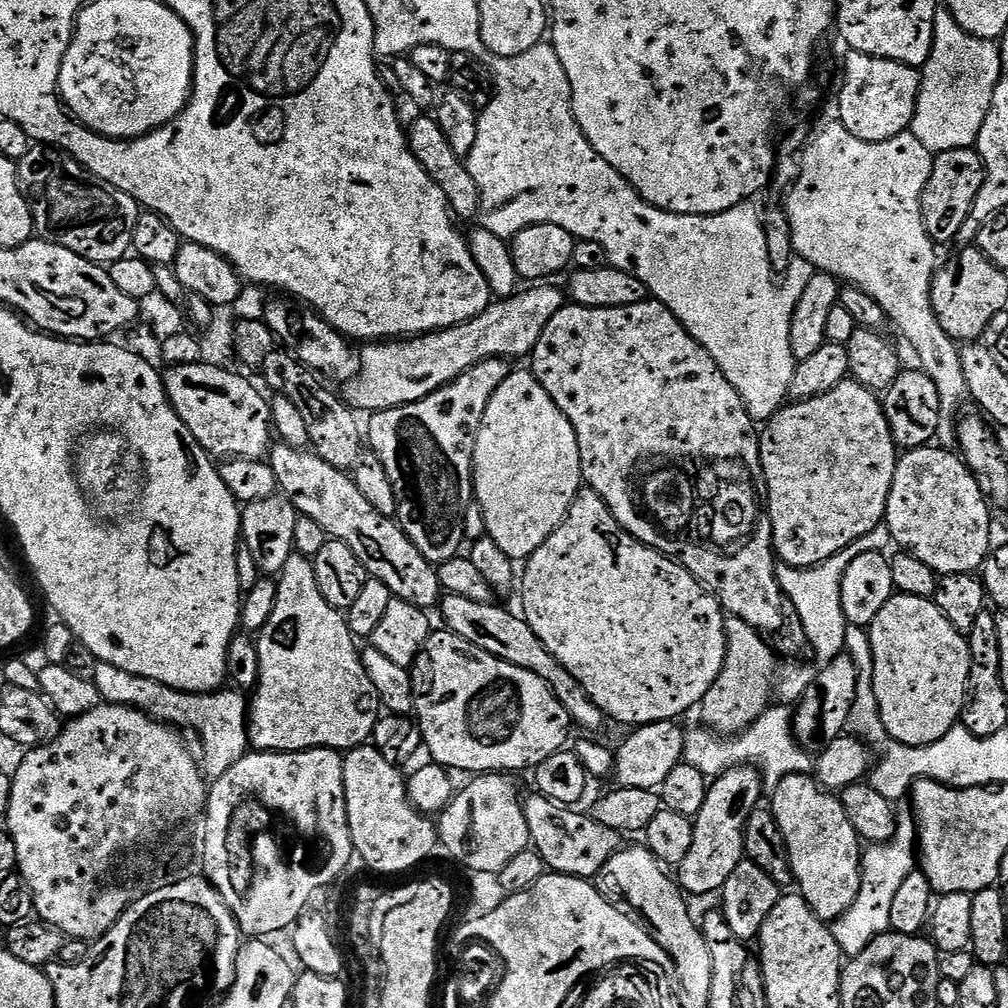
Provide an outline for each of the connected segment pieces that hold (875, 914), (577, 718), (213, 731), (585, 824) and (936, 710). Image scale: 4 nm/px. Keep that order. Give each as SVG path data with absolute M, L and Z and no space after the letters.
M908 806L896 808L896 836L885 844L873 844L863 849L860 857L860 889L858 898L854 900L850 910L836 920L830 927L838 942L841 953L851 958L862 954L874 938L891 929L890 909L894 906L894 898L898 898L898 890L902 890L902 882L910 878L910 874L918 868L918 837L916 834L916 817Z
M449 595L441 599L438 612L444 615L443 627L458 638L466 638L470 646L478 646L478 650L486 650L486 654L494 654L494 658L502 658L514 666L522 666L538 674L538 678L548 683L558 702L562 702L573 725L581 724L588 731L585 733L596 734L592 732L598 731L606 724L604 711L588 697L586 690L582 690L574 674L570 674L570 670L566 670L566 666L562 666L562 662L558 662L558 658L554 658L550 650L546 650L546 646L542 646L542 638L538 638L538 634L530 630L528 621L523 615L516 613L515 616L514 613L499 608L496 602L470 602L470 598Z
M101 663L97 666L95 682L100 691L101 701L136 708L152 719L180 730L193 728L204 743L202 768L209 781L221 780L249 751L246 702L238 696L240 694L237 691L217 690L211 694L183 692L174 690L170 686L156 684L150 678L138 678L134 674L126 674L126 670L118 670L118 666Z
M533 794L532 797L524 800L526 824L530 830L530 844L542 857L545 865L551 871L560 872L563 876L577 876L583 880L592 880L599 877L606 862L610 862L610 858L620 851L622 836L621 833L610 830L610 826L602 826L602 822L598 822L591 815L583 816L582 813L576 811L580 810L567 804L559 804L539 794Z
M893 594L890 602L878 610L872 627L867 629L874 658L874 694L877 695L882 722L890 736L917 748L938 742L961 719L969 694L970 650L965 633L959 632L931 599L923 600Z

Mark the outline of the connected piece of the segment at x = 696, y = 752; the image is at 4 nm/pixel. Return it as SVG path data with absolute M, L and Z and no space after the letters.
M787 705L769 707L747 731L734 737L726 737L702 726L692 729L689 727L684 736L683 761L702 770L709 778L720 776L736 767L750 765L760 771L765 787L770 790L774 790L789 776L813 775L816 760L797 742L792 728L793 714L793 709Z

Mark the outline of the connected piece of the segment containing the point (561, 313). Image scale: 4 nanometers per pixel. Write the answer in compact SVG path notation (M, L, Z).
M649 298L634 306L622 306L621 308L584 308L580 304L569 303L562 310L558 310L554 318L550 318L542 338L538 338L536 348L530 357L530 363L532 363L530 371L538 378L542 390L546 390L550 398L554 398L554 406L558 406L558 410L566 414L570 426L574 426L574 434L578 438L580 474L583 483L593 488L598 498L602 498L602 502L606 502L610 514L614 514L618 526L622 526L626 534L630 534L638 542L642 542L642 546L652 548L655 552L667 554L670 545L668 541L660 540L654 526L649 526L648 519L638 511L636 504L632 504L632 487L628 485L628 476L632 476L632 464L636 464L640 456L651 456L652 453L667 453L670 456L744 456L744 460L749 460L752 464L760 464L761 433L758 431L757 421L753 420L748 412L748 407L742 402L738 390L730 386L718 362L710 358L708 351L685 330L682 322L678 322L678 318L674 318L672 311L665 304L660 304L654 299Z

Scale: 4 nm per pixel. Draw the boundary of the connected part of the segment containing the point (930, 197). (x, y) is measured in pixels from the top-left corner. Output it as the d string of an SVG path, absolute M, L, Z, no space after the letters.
M975 147L935 153L930 182L926 182L926 190L922 194L922 218L933 244L943 246L950 243L963 230L964 223L972 220L972 207L978 198L978 190L982 190L982 182L985 178L984 163Z

